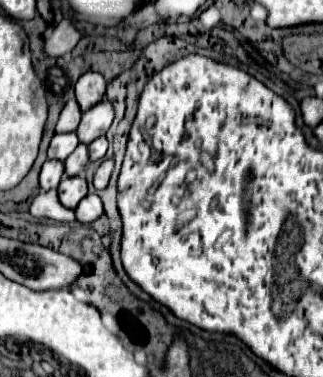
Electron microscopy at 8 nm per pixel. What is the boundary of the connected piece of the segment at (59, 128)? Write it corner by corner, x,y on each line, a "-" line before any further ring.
68,100
62,114
60,114
60,120
56,124
56,132
74,132
80,124
80,108
78,108
78,102
76,100

